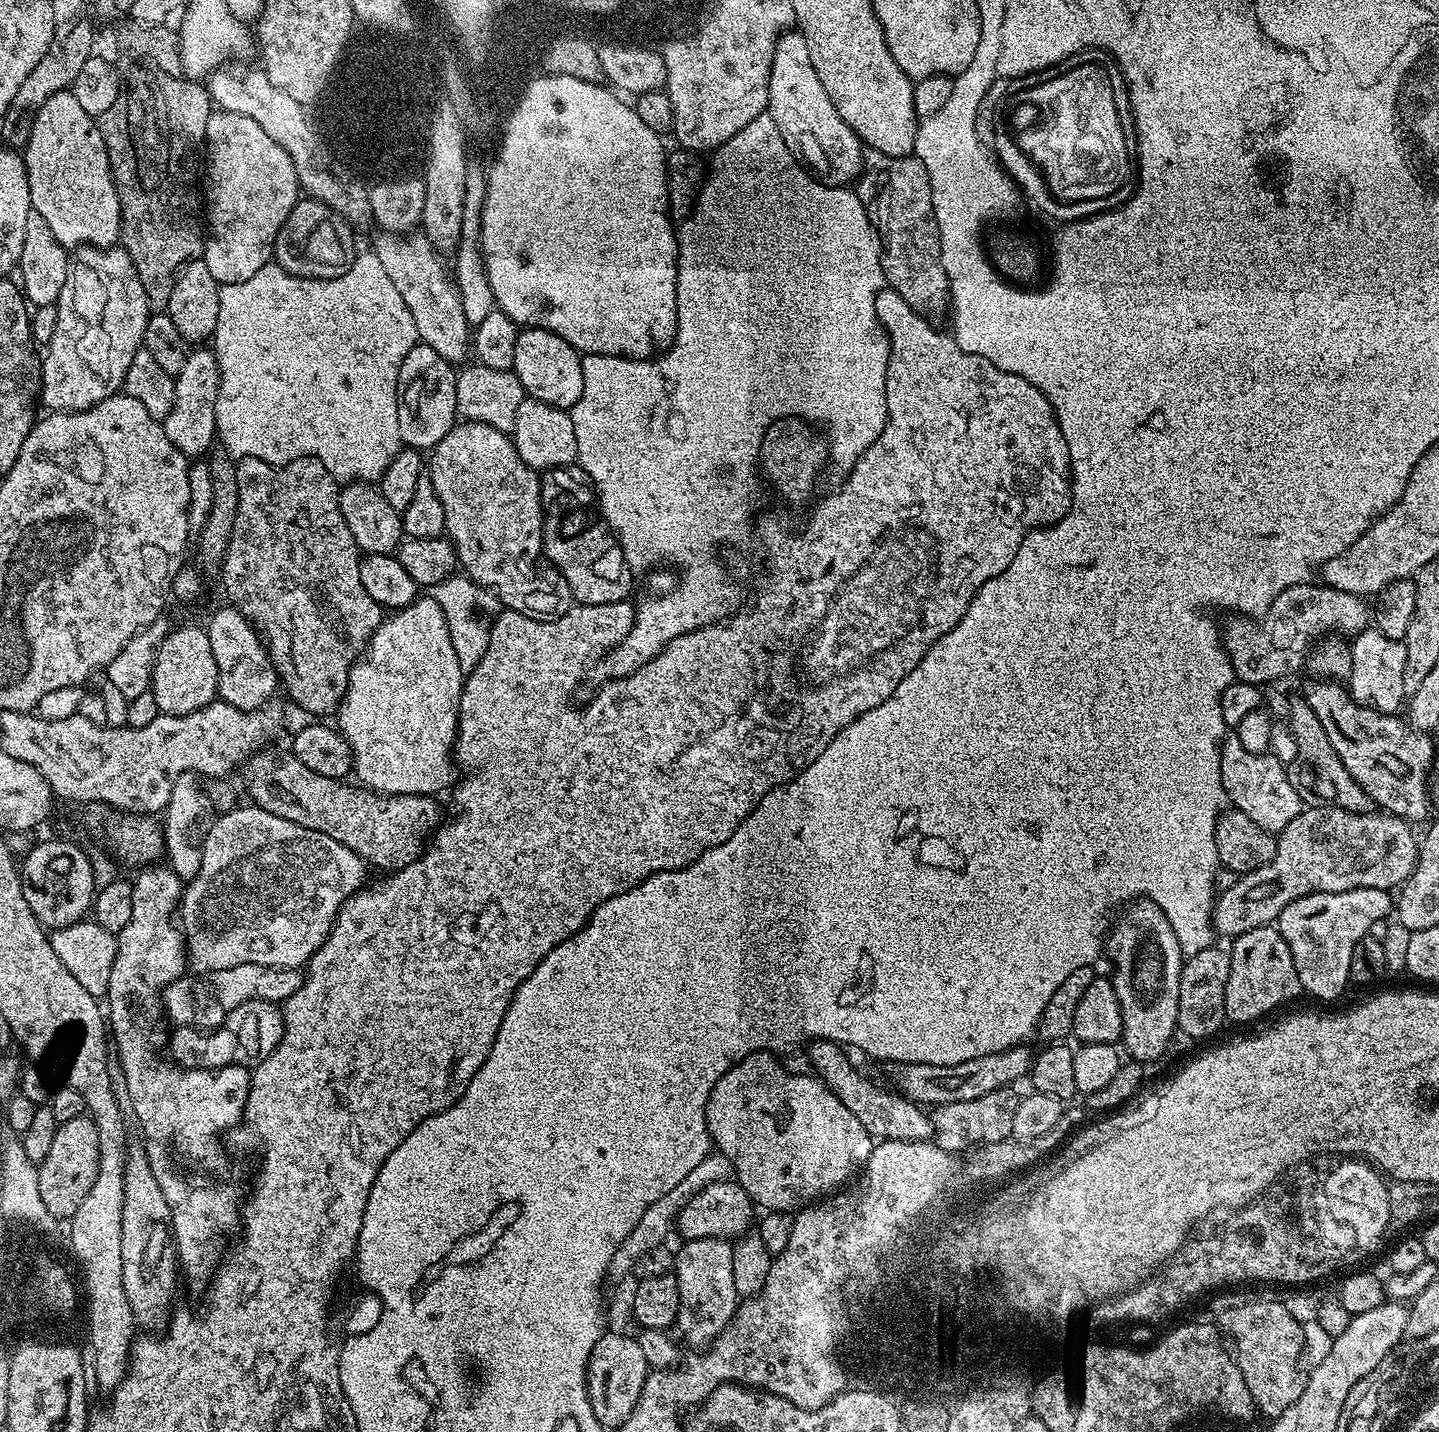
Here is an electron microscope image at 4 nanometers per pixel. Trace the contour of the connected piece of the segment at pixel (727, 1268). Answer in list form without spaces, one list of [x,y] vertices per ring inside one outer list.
[[[692,1238],[674,1256],[676,1289],[680,1295],[680,1309],[675,1327],[696,1347],[711,1345],[732,1322],[738,1311],[738,1297],[734,1286],[736,1253],[726,1240]]]

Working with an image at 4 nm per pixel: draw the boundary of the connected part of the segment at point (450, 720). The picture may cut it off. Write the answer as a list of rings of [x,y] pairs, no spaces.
[[[419,597],[393,614],[396,615],[381,621],[348,674],[348,686],[338,708],[338,728],[350,752],[352,748],[356,776],[360,779],[357,781],[363,787],[385,794],[437,794],[448,783],[453,783],[454,756],[450,745],[454,740],[458,712],[453,705],[451,708],[432,696],[432,688],[459,689],[462,672],[454,656],[449,628],[435,599]]]

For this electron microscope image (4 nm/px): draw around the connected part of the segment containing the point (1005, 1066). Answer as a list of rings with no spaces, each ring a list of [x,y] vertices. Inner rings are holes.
[[[1017,1046],[1007,1052],[988,1054],[976,1058],[966,1065],[966,1070],[960,1066],[938,1066],[937,1064],[898,1064],[888,1062],[883,1065],[884,1072],[893,1080],[895,1091],[908,1100],[921,1106],[941,1106],[950,1103],[970,1102],[974,1098],[982,1098],[999,1088],[1015,1085],[1029,1075],[1034,1059],[1033,1049],[1028,1046]]]

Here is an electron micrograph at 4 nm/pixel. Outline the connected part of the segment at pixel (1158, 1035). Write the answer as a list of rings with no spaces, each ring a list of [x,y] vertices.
[[[1137,899],[1124,910],[1124,917],[1113,928],[1111,925],[1106,936],[1106,956],[1108,952],[1112,959],[1110,985],[1120,1007],[1122,1045],[1133,1061],[1149,1062],[1167,1050],[1172,1032],[1177,1031],[1176,999],[1182,953],[1170,922],[1153,900]]]

